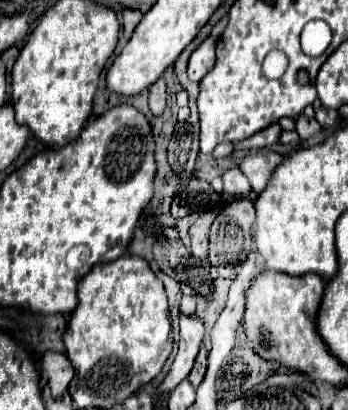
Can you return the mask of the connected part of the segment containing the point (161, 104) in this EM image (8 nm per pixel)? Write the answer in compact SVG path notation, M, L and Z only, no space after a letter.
M158 79L148 91L150 91L150 97L148 97L150 111L152 111L152 115L160 117L166 109L166 83L164 83L164 79Z

